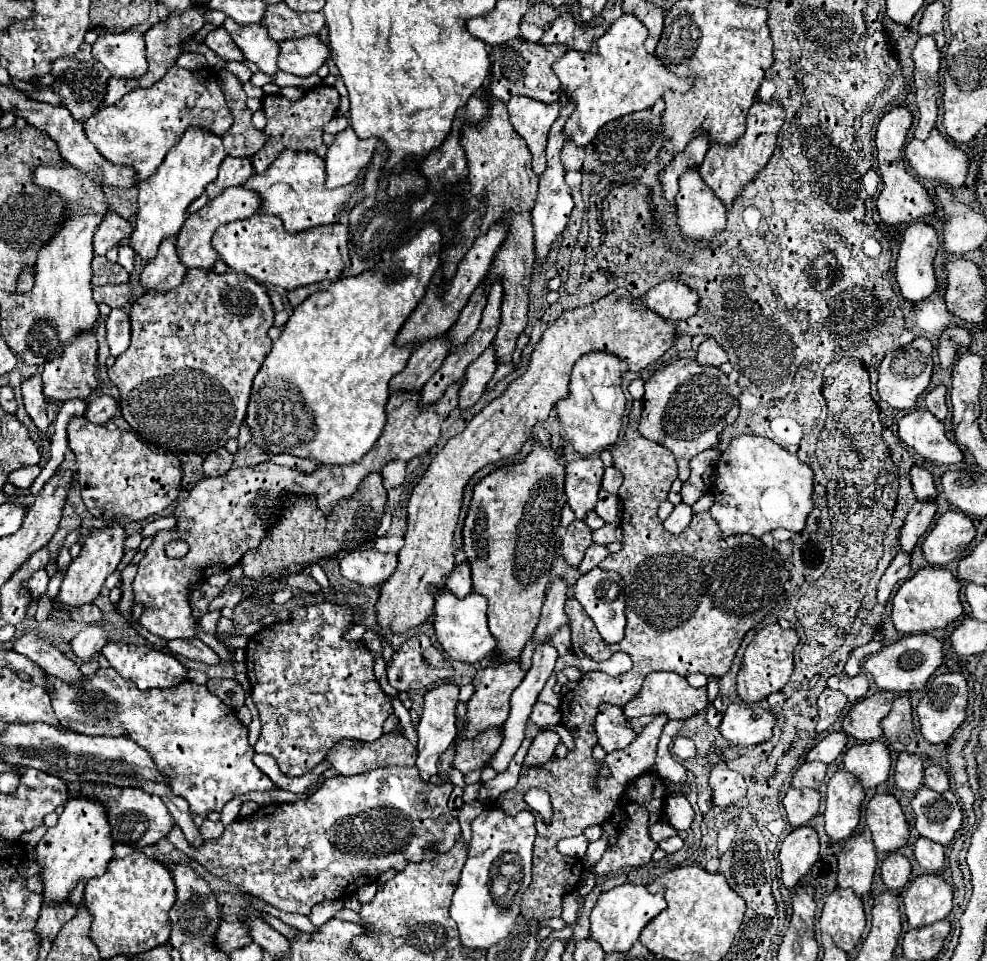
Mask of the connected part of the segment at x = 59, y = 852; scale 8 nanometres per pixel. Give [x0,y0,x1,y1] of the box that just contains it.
[37,794,113,902]

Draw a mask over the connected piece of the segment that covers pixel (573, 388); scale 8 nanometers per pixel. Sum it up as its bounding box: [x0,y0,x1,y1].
[557,352,627,456]

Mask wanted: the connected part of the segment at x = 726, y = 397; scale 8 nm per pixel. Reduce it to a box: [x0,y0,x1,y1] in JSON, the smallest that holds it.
[639,360,741,482]

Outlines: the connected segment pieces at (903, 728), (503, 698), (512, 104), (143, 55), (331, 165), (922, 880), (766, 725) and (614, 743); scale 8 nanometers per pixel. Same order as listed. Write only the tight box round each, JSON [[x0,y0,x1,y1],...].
[[881,696,917,754],[461,658,525,738],[507,96,561,174],[93,32,147,78],[325,126,377,188],[903,874,953,928],[719,703,775,746],[595,704,635,752]]

